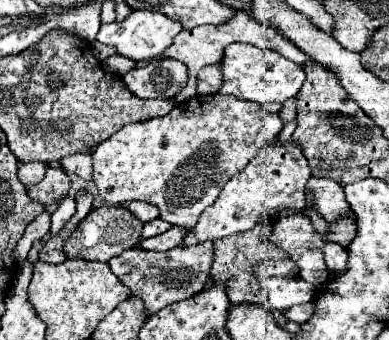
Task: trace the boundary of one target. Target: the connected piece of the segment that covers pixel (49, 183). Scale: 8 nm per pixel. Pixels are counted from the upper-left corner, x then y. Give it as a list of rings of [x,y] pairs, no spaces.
[[[50,168],[46,170],[44,182],[40,186],[34,186],[34,190],[28,190],[28,192],[30,192],[30,198],[36,198],[44,206],[50,206],[50,204],[56,204],[56,200],[68,196],[68,190],[70,190],[68,174],[60,168]]]

